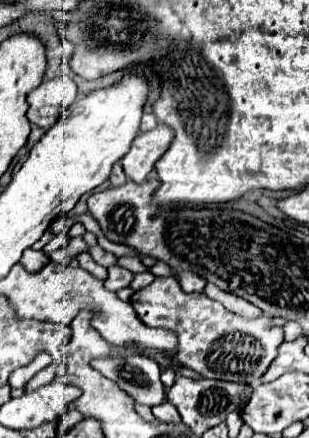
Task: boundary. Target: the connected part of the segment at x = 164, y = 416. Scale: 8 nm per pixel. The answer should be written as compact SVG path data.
M169 402L153 406L151 412L153 412L153 416L155 416L159 422L181 422L181 416L179 416L177 408L173 408L173 404L169 404Z

